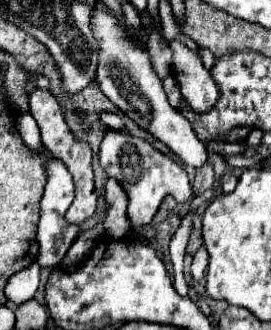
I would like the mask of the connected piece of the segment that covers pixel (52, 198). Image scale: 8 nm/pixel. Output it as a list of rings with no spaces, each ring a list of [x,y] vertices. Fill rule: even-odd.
[[[60,159],[56,161],[48,161],[48,183],[46,183],[46,191],[44,191],[44,197],[42,197],[42,207],[40,207],[40,225],[38,225],[38,243],[40,243],[40,253],[38,253],[38,259],[36,263],[40,267],[46,267],[46,269],[52,269],[52,267],[58,267],[64,259],[64,255],[68,253],[70,245],[76,241],[76,237],[80,235],[80,225],[70,225],[66,219],[64,219],[64,213],[66,209],[70,207],[74,199],[74,183],[72,183],[72,175],[68,173],[66,165],[60,163]]]

